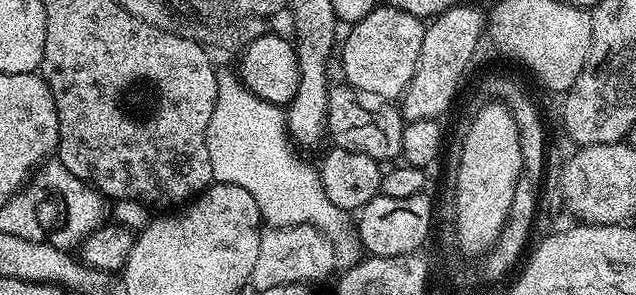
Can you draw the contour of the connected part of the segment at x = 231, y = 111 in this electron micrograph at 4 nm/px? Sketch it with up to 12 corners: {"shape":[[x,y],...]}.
{"shape":[[218,72],[205,146],[266,226],[310,225],[362,260],[346,210],[296,153],[287,113]]}

